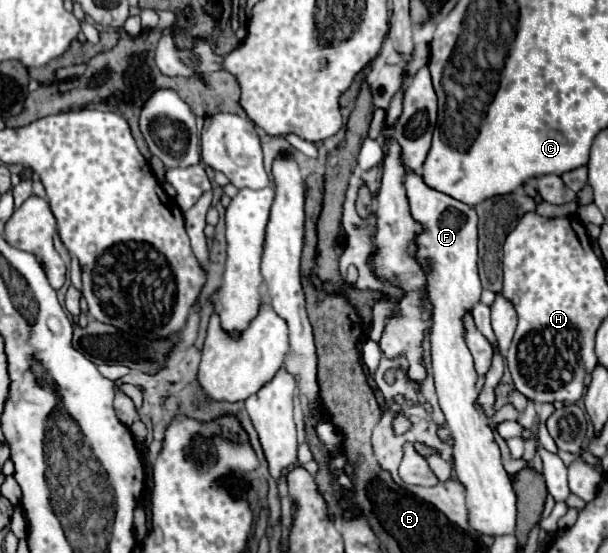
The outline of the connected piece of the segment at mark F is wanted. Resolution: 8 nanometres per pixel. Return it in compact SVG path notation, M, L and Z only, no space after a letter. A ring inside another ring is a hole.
M409 174L407 180L405 180L405 188L407 188L409 206L411 206L411 216L415 218L415 222L421 224L421 232L415 236L415 244L417 244L415 256L417 256L417 260L419 260L419 264L423 266L423 270L425 270L425 266L427 266L427 274L425 274L425 276L427 276L427 292L425 292L425 294L427 294L427 300L431 302L431 358L433 358L433 376L435 376L435 388L437 388L437 396L439 396L439 406L441 406L441 410L443 410L443 414L445 414L445 422L447 422L447 426L449 426L449 430L451 430L451 434L453 434L453 440L455 440L455 444L453 444L455 472L457 472L459 482L467 488L469 522L471 522L471 526L473 526L477 532L481 532L481 534L491 534L491 536L513 534L513 530L515 530L515 512L517 512L517 508L515 508L515 492L513 492L509 474L505 472L505 468L503 468L503 464L501 464L501 452L499 452L499 446L497 446L497 442L495 442L493 430L491 430L489 422L487 422L487 414L485 414L485 410L483 410L483 408L479 406L479 402L477 402L477 398L479 398L479 388L477 388L479 374L475 372L473 356L471 356L471 352L469 352L469 348L467 348L467 344L465 344L465 332L467 332L467 330L465 330L463 318L473 310L473 306L475 306L475 304L479 302L479 298L481 298L481 280L479 280L479 274L477 274L477 218L475 218L475 210L473 210L471 206L467 206L467 204L455 200L455 198L447 198L447 194L439 194L437 190L431 190L431 188L423 182L423 178L421 178L419 174Z

